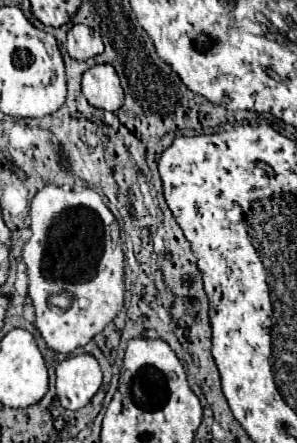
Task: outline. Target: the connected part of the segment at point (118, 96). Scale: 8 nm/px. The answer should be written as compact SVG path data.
M99 63L83 73L83 95L93 107L117 111L123 105L123 87L111 63Z

